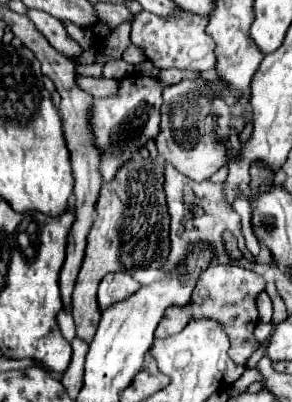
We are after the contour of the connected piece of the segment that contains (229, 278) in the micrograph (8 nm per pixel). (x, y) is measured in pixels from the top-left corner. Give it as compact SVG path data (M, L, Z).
M211 264L199 278L195 290L193 290L193 298L191 298L191 306L171 306L167 308L167 314L163 316L163 320L159 322L155 334L157 336L167 336L167 334L175 334L179 330L183 330L187 318L191 318L191 314L199 314L199 318L207 316L207 318L219 318L219 322L223 322L227 336L231 340L231 348L229 348L229 356L233 358L235 364L245 366L247 360L251 358L251 354L259 348L259 342L253 336L253 328L257 324L257 308L255 308L255 298L257 294L265 290L265 280L263 276L239 268L239 266L223 266L223 264Z

